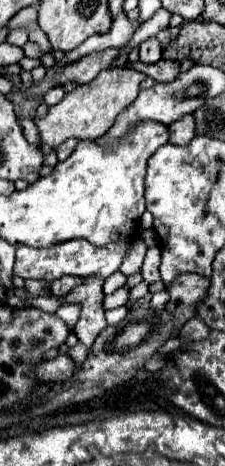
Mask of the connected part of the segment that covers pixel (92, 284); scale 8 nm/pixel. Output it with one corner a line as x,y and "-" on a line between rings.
97,276
85,278
79,286
75,286
65,298
63,304
79,304
81,316
73,328
79,342
87,348
95,342
99,332
107,326
105,310
103,310
103,280

